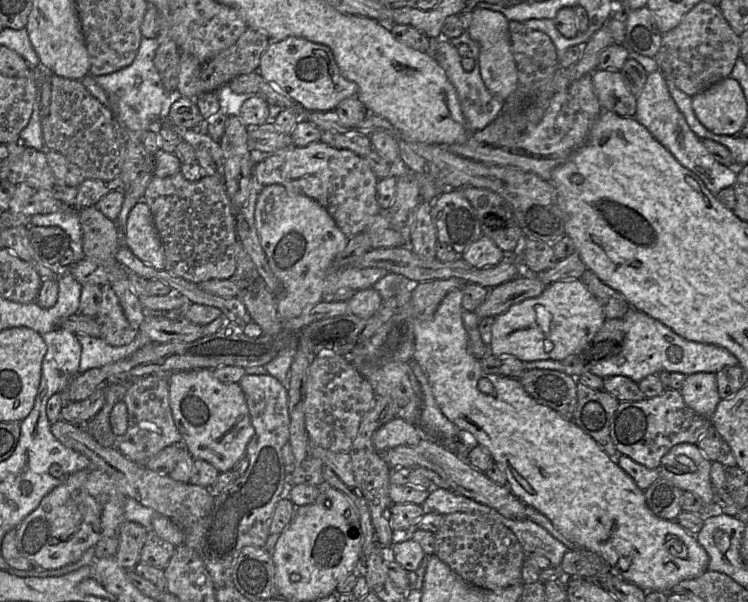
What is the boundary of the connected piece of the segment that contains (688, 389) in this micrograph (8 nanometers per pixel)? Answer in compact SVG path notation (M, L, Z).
M698 372L686 376L680 393L685 404L699 415L711 418L721 400L716 374Z

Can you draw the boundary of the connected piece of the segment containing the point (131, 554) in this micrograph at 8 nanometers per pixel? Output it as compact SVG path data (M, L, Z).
M124 521L120 526L117 533L119 546L115 558L126 570L133 569L139 563L147 533L148 528L135 522Z

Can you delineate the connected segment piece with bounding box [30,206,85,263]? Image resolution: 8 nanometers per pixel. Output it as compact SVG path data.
M66 206L62 210L49 214L36 214L30 217L30 226L57 226L64 230L69 238L69 248L73 251L73 263L85 259L82 248L82 231L79 221L78 210Z

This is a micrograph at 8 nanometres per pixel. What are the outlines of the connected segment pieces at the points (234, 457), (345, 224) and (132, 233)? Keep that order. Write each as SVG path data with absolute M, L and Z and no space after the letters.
M205 368L171 372L168 383L172 416L184 447L194 459L207 461L220 473L231 470L255 434L239 384L223 383Z
M321 141L305 147L291 145L256 162L253 174L262 186L280 184L291 193L303 194L319 203L347 238L364 231L368 220L377 215L374 188L379 179L371 176L363 157L350 150L337 149Z
M140 200L130 210L123 230L125 245L144 264L165 269L164 251L147 204Z

